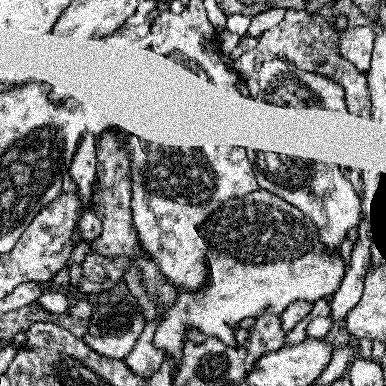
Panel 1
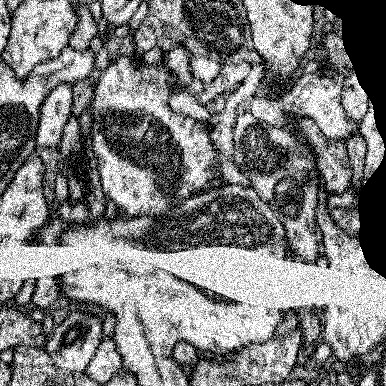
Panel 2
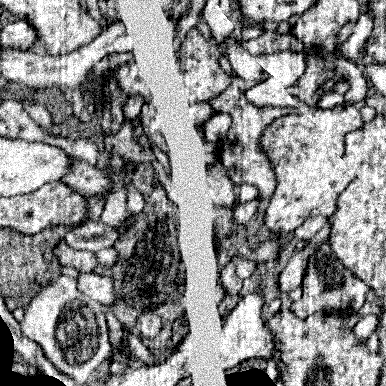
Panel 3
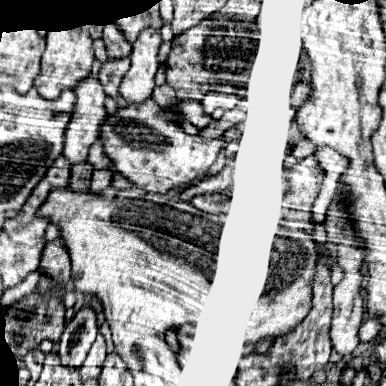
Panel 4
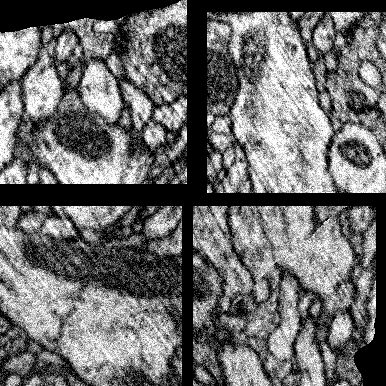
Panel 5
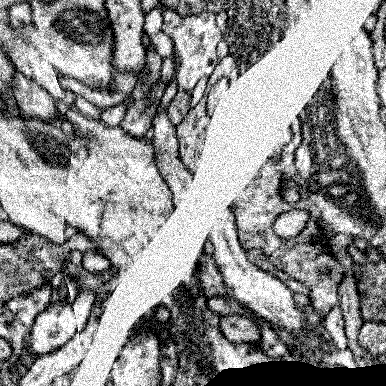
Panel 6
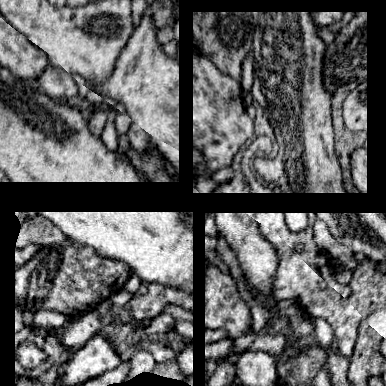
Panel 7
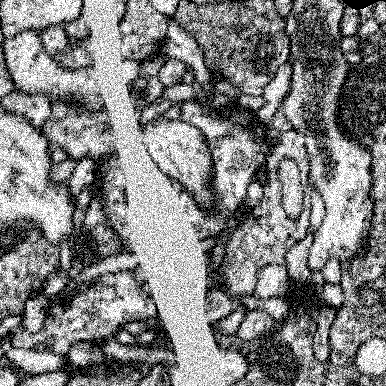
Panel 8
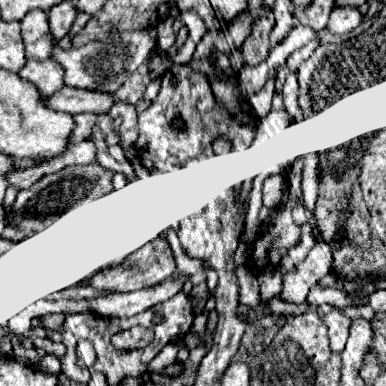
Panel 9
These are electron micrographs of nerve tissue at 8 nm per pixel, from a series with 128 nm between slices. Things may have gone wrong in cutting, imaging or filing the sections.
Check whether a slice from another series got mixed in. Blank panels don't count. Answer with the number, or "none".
3

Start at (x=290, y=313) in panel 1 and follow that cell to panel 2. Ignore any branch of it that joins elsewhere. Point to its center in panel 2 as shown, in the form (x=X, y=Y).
(x=291, y=323)

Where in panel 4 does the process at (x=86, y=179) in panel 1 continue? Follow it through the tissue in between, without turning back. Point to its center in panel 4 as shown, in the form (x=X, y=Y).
(x=83, y=132)

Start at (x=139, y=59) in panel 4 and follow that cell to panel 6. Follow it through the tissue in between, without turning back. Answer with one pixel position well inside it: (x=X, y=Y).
(x=126, y=9)

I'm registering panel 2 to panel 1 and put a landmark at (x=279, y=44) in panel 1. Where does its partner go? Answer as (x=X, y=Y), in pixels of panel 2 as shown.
(x=253, y=88)

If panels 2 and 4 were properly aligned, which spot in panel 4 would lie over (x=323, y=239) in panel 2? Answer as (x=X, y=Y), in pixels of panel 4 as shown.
(x=374, y=264)

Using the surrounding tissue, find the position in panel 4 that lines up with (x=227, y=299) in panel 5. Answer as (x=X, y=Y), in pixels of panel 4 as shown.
(x=297, y=277)

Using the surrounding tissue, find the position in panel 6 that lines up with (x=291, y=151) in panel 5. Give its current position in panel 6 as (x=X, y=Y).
(x=340, y=85)

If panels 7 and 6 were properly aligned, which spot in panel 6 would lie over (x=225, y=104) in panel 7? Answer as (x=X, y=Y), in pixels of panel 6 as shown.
(x=198, y=50)

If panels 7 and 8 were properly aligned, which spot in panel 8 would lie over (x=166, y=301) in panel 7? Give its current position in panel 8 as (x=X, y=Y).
(x=95, y=307)

